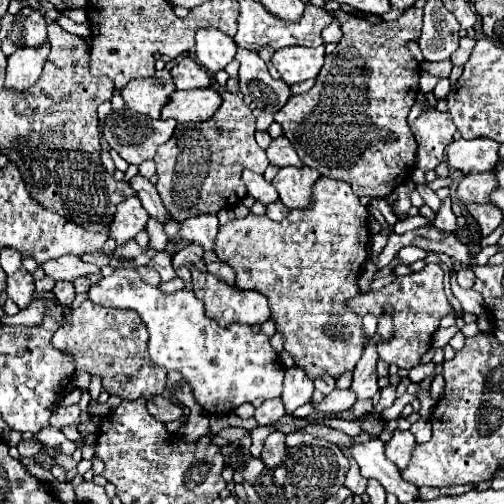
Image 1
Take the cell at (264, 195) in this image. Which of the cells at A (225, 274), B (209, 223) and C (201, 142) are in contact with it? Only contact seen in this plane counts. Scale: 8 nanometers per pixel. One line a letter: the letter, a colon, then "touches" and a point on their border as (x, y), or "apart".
A: apart
B: apart
C: touches (242, 180)

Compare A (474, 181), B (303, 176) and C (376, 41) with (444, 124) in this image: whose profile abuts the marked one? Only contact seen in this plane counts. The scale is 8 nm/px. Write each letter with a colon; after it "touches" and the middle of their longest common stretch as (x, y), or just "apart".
A: apart
B: apart
C: touches (416, 143)

